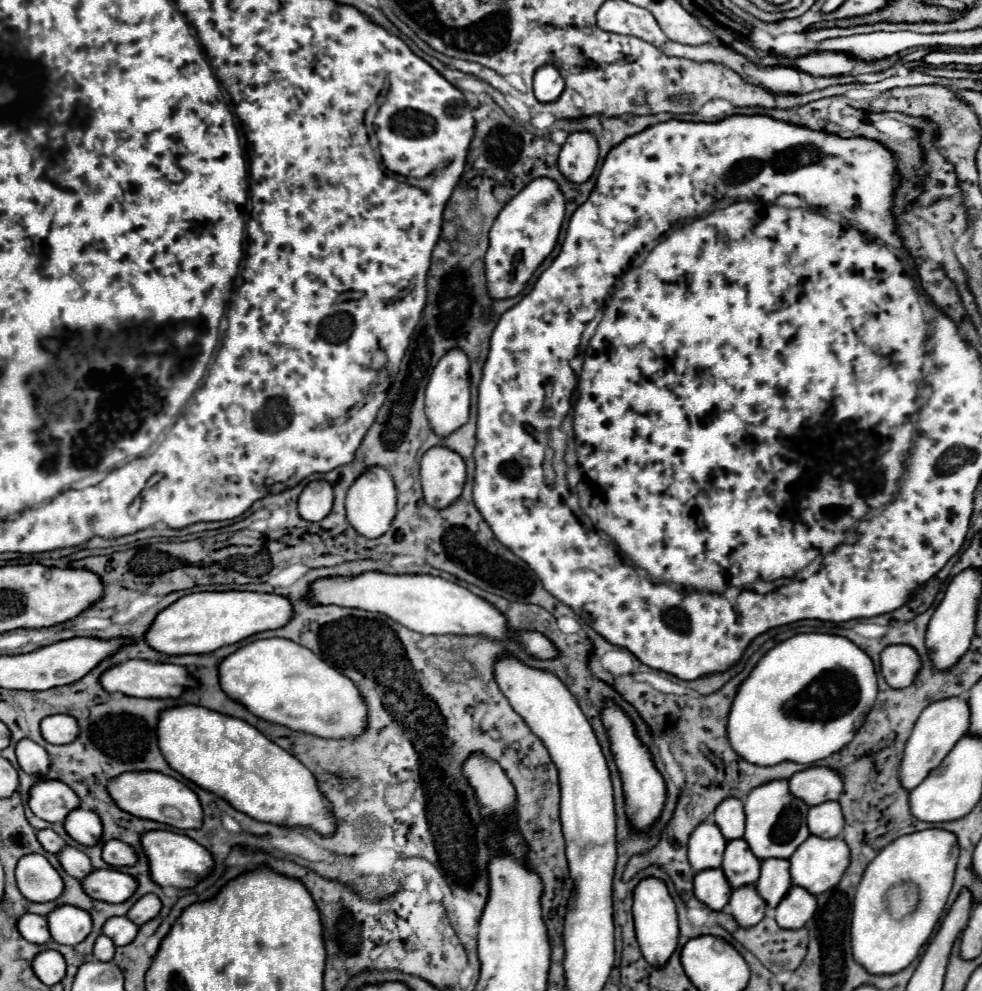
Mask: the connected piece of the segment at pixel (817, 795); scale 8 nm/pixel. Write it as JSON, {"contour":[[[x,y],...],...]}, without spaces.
{"contour":[[[812,766],[796,772],[788,780],[788,788],[792,796],[804,800],[808,806],[816,806],[828,800],[838,800],[838,796],[842,794],[842,780],[830,768]]]}

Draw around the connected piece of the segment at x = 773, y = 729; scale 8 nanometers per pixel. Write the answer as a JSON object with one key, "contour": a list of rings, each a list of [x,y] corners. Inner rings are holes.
{"contour":[[[796,634],[768,650],[738,686],[728,714],[728,742],[750,764],[776,766],[784,760],[812,764],[844,748],[862,726],[878,694],[874,664],[854,642],[832,634]]]}

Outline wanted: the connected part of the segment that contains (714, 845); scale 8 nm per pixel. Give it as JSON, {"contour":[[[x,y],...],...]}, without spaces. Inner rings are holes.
{"contour":[[[702,822],[690,836],[688,860],[696,872],[718,868],[722,864],[722,854],[726,840],[714,822]]]}

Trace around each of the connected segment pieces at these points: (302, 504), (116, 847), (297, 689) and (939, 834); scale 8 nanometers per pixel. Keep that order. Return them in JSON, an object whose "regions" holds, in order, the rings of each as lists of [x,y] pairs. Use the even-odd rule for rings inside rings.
{"regions":[[[[310,482],[300,498],[298,498],[298,512],[308,522],[320,522],[332,510],[334,494],[328,482]]],[[[108,840],[102,846],[102,858],[104,858],[104,862],[108,862],[110,866],[116,866],[116,868],[134,866],[138,862],[138,856],[132,850],[132,846],[128,846],[120,840]]],[[[268,638],[256,640],[234,654],[222,660],[220,664],[220,684],[222,690],[228,692],[230,698],[244,704],[254,716],[282,724],[286,728],[306,732],[320,738],[334,738],[334,740],[354,740],[362,736],[368,728],[368,704],[360,696],[360,690],[336,668],[328,666],[322,658],[318,658],[312,650],[284,638]]],[[[922,830],[908,836],[900,836],[888,844],[866,868],[854,900],[852,912],[852,956],[872,974],[896,974],[904,970],[920,952],[938,924],[944,904],[948,900],[954,868],[958,860],[958,842],[952,832],[946,830]],[[902,880],[916,882],[922,892],[918,908],[902,920],[894,920],[886,910],[884,892]]]]}

